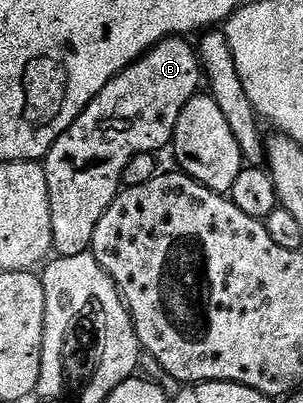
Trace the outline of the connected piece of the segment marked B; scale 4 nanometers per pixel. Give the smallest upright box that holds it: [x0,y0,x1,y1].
[44,38,200,257]

